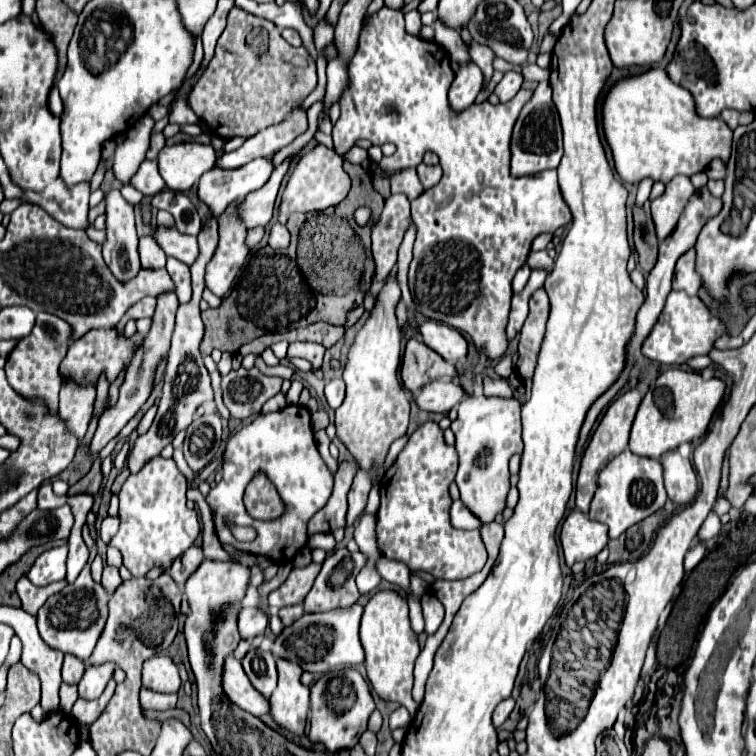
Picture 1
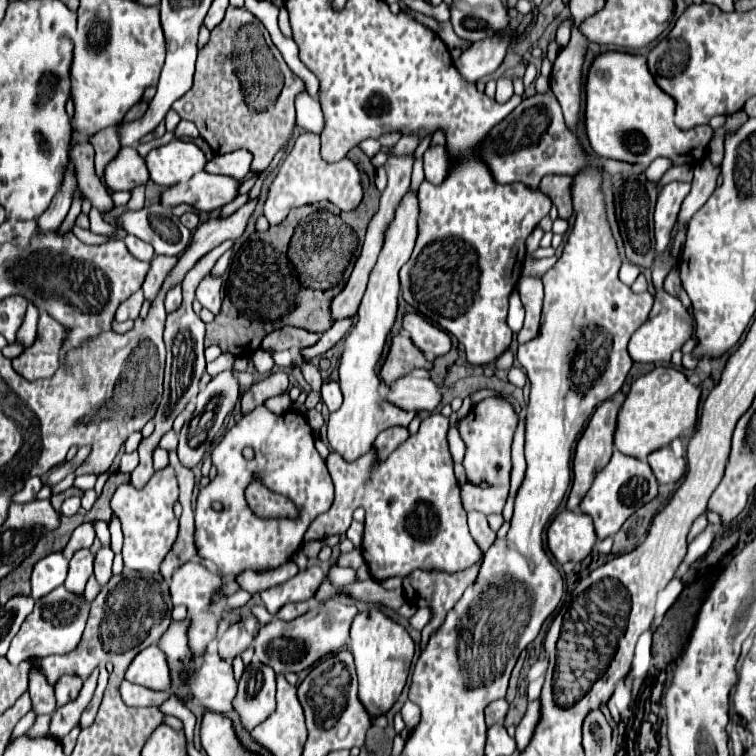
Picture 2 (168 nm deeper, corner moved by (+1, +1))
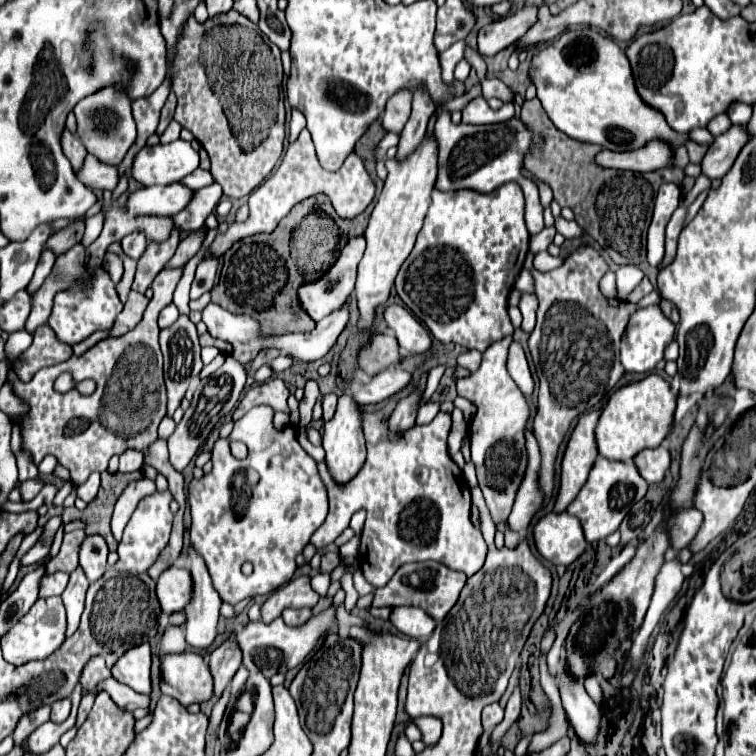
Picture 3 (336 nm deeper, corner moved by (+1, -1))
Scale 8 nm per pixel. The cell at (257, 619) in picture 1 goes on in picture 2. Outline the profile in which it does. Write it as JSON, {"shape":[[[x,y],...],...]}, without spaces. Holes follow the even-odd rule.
{"shape":[[[235,623],[231,625],[219,639],[219,655],[221,659],[233,661],[237,655],[241,655],[253,641],[255,635],[247,633],[243,623]]]}

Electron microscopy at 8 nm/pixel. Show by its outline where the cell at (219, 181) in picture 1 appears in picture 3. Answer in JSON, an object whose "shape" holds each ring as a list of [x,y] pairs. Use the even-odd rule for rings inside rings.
{"shape":[[[171,183],[167,187],[143,187],[139,191],[129,193],[129,201],[125,209],[129,213],[173,217],[175,213],[183,211],[193,197],[195,191],[183,183]]]}

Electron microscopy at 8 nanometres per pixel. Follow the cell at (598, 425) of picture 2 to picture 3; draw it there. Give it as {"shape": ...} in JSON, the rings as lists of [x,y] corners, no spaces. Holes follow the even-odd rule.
{"shape":[[[591,411],[583,419],[579,419],[577,427],[571,433],[571,439],[567,443],[563,463],[561,463],[561,487],[555,501],[553,511],[567,511],[575,495],[585,485],[589,471],[593,469],[599,451],[597,451],[597,439],[595,439],[595,427],[599,421],[601,411]]]}

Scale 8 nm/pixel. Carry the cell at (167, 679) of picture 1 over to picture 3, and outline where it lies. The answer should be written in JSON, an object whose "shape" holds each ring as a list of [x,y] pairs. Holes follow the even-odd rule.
{"shape":[[[149,643],[137,645],[119,657],[111,669],[119,683],[129,685],[137,693],[151,693],[151,649]]]}

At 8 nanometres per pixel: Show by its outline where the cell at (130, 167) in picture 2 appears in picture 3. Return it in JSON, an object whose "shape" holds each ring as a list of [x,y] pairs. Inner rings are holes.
{"shape":[[[89,155],[83,169],[79,171],[79,181],[91,189],[95,187],[101,191],[113,191],[119,183],[119,167],[103,163],[95,155]]]}

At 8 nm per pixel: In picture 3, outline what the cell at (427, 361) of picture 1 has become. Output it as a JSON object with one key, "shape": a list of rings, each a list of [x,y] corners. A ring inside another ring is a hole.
{"shape":[[[375,333],[369,345],[365,345],[359,353],[359,367],[371,377],[375,377],[379,371],[391,365],[399,365],[401,361],[403,357],[399,353],[397,339],[385,333]]]}

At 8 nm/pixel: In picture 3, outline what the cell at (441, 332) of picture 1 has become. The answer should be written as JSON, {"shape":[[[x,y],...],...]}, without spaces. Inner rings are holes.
{"shape":[[[389,305],[385,309],[385,321],[395,331],[401,345],[403,357],[425,353],[431,349],[431,335],[425,325],[421,325],[405,307]]]}

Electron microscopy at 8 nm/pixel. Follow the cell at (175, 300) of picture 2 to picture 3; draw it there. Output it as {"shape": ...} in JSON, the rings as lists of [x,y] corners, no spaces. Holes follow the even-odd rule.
{"shape":[[[175,303],[167,305],[167,307],[161,311],[161,315],[159,315],[159,327],[161,327],[161,329],[165,329],[165,327],[173,325],[173,323],[177,321],[177,317],[179,317],[179,311],[177,311]]]}

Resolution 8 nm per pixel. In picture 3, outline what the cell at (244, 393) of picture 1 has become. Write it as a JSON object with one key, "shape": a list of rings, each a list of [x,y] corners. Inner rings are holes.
{"shape":[[[271,379],[263,385],[257,385],[257,387],[251,387],[247,391],[247,395],[241,399],[241,403],[237,405],[237,409],[233,411],[233,419],[241,419],[251,407],[255,405],[269,405],[273,407],[275,411],[283,411],[283,413],[289,413],[289,405],[287,405],[287,397],[289,397],[289,391],[283,383],[283,379]]]}

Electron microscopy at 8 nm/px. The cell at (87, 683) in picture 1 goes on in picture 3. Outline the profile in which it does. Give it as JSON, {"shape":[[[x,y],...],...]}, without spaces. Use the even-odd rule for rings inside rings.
{"shape":[[[77,685],[71,699],[73,699],[73,709],[71,709],[71,715],[67,721],[63,723],[53,723],[53,721],[47,721],[43,723],[39,729],[35,729],[31,735],[29,735],[29,751],[31,753],[45,753],[49,751],[53,745],[59,743],[61,735],[65,731],[69,731],[71,727],[75,727],[75,717],[77,717],[77,705],[81,701],[81,693],[83,693],[83,687]]]}

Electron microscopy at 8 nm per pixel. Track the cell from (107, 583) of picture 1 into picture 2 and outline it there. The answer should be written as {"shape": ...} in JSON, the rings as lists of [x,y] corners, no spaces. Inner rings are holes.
{"shape":[[[101,547],[95,553],[95,579],[99,585],[105,585],[111,577],[111,565],[113,565],[113,551],[111,547]]]}

